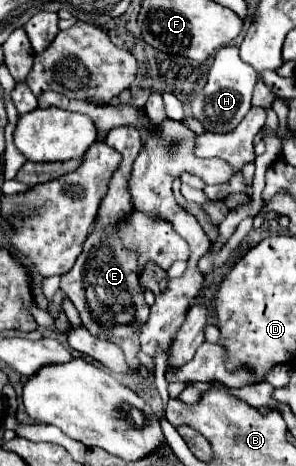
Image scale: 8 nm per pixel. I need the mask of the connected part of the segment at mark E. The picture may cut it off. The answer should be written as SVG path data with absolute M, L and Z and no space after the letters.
M119 126L107 134L107 144L123 156L123 162L109 182L109 192L101 202L93 234L87 238L83 252L77 258L75 266L61 278L61 290L75 304L83 320L83 326L93 336L105 338L117 344L125 354L127 364L135 372L139 368L139 358L137 358L139 330L147 322L149 306L143 300L143 288L139 284L137 256L123 248L117 236L117 226L119 226L119 220L123 220L131 212L131 194L127 190L127 182L131 176L131 166L141 152L139 128L141 126Z

